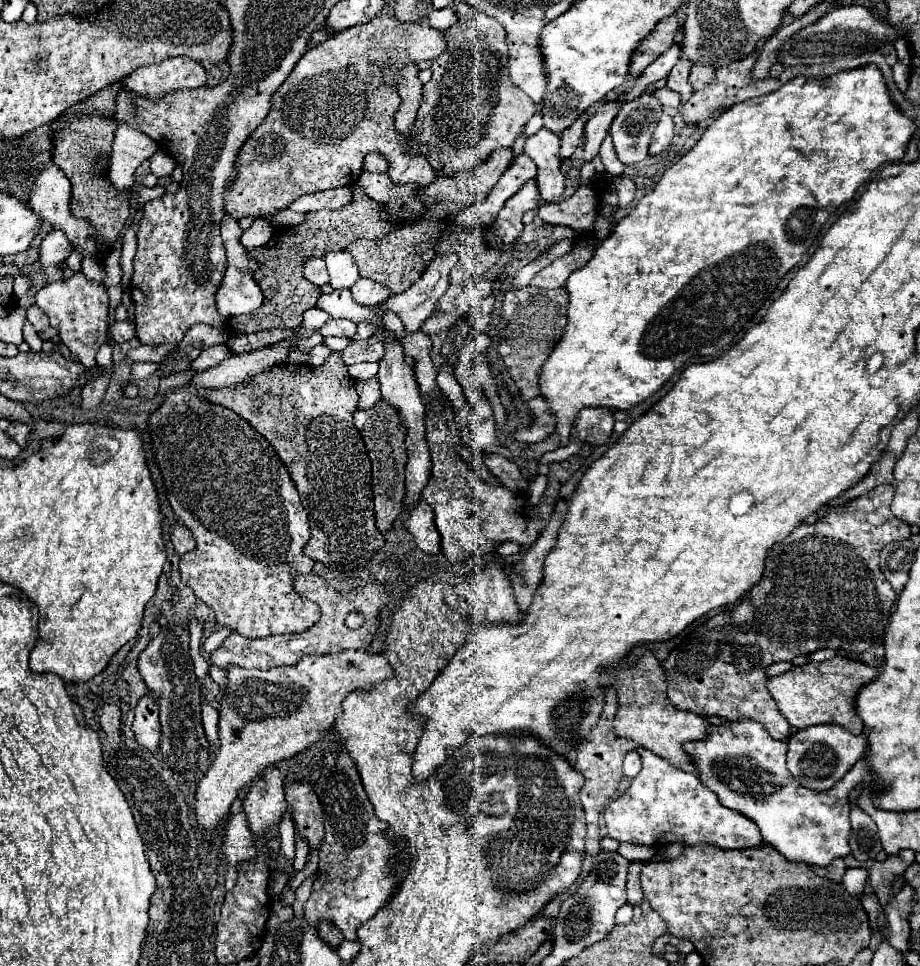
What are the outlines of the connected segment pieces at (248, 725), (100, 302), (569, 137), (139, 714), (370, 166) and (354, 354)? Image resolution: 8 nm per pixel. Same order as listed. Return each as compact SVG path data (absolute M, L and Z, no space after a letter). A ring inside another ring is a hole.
M344 650L340 654L328 656L304 656L294 666L280 666L272 670L246 670L240 666L232 666L228 670L228 690L220 694L220 752L212 762L212 768L202 778L196 792L196 814L198 824L206 832L208 838L214 836L216 826L222 818L228 816L230 804L234 802L240 788L252 784L262 770L272 766L274 762L288 760L322 740L322 736L334 726L334 720L340 716L342 700L346 694L354 690L368 690L388 678L394 676L394 670L382 652L362 652L362 650Z
M72 252L68 256L68 268L74 268L74 276L66 282L52 282L44 290L38 292L38 306L44 310L44 314L50 318L50 326L58 330L58 336L62 344L72 352L76 360L80 360L86 370L96 366L96 352L102 344L106 344L108 338L108 326L110 326L110 314L108 314L108 292L102 282L88 280L80 272L80 260L82 256Z
M582 114L582 116L574 122L572 128L568 128L568 130L564 130L564 132L560 134L560 140L562 140L560 160L566 160L566 158L570 158L570 156L574 154L576 146L580 144L580 140L582 140L582 136L584 136L584 126L586 126L586 122L588 122L588 118L586 118L586 114Z
M146 692L136 706L134 716L134 736L140 742L140 746L148 750L156 750L160 744L160 720L158 720L158 702L154 700L152 692Z
M372 152L364 158L364 170L368 170L368 172L388 172L388 162L380 154Z
M366 338L360 342L350 342L348 348L340 352L346 366L358 362L380 362L384 356L384 346L376 338Z

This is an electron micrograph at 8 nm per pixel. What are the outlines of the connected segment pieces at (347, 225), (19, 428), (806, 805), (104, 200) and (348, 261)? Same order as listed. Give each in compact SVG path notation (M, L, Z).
M354 184L354 196L352 202L340 210L318 210L310 212L308 220L294 228L282 228L276 230L272 240L256 250L250 250L252 258L256 258L260 264L264 264L256 274L254 280L258 282L264 302L258 310L246 316L234 316L230 318L228 326L234 334L242 332L258 332L267 328L296 328L302 324L302 314L308 308L316 306L316 300L320 296L320 288L308 282L302 276L302 264L308 256L324 256L332 248L346 248L352 240L368 238L378 240L392 232L396 228L392 222L384 222L380 218L382 206L366 196L366 192Z
M12 422L10 426L8 426L8 430L6 430L6 434L16 442L16 444L20 444L22 448L26 448L28 446L28 438L30 438L30 428L28 426L24 426L22 422Z
M742 718L710 726L708 738L686 742L684 752L690 754L700 782L718 796L722 806L756 822L768 846L776 848L790 862L828 866L834 858L846 858L850 854L848 794L870 776L868 762L862 756L828 792L812 792L800 786L788 772L784 764L788 752L786 742L774 740L760 722Z
M98 114L88 118L60 118L56 122L56 138L54 138L54 150L52 160L54 164L66 174L66 178L72 184L72 216L88 220L90 226L96 230L96 256L106 258L118 244L120 234L124 232L124 226L130 218L130 204L128 204L128 192L120 192L108 182L104 170L94 170L94 162L98 154L110 154L112 140L116 132L116 120L112 118L100 118Z
M328 252L324 260L334 290L349 289L358 280L356 262L348 252Z

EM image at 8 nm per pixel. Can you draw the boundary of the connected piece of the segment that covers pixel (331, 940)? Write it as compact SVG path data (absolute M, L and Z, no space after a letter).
M320 922L318 934L320 934L320 938L326 940L332 948L338 948L338 944L344 940L344 936L340 934L340 930L338 930L336 926L332 926L332 922Z

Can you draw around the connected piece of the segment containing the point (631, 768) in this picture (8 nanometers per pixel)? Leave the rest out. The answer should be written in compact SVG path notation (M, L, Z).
M632 750L632 752L624 758L624 776L634 778L634 776L640 772L640 768L642 768L642 760L640 760L638 752Z

